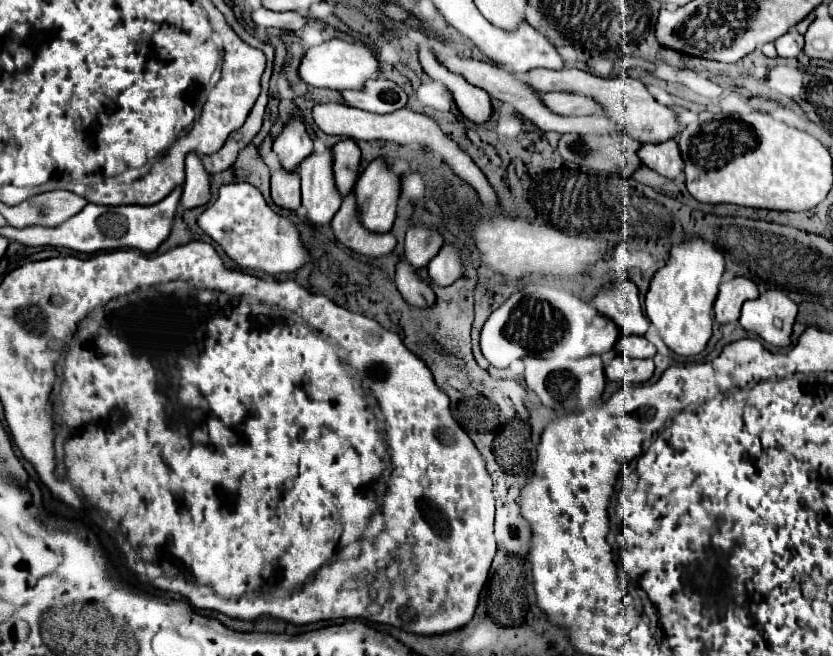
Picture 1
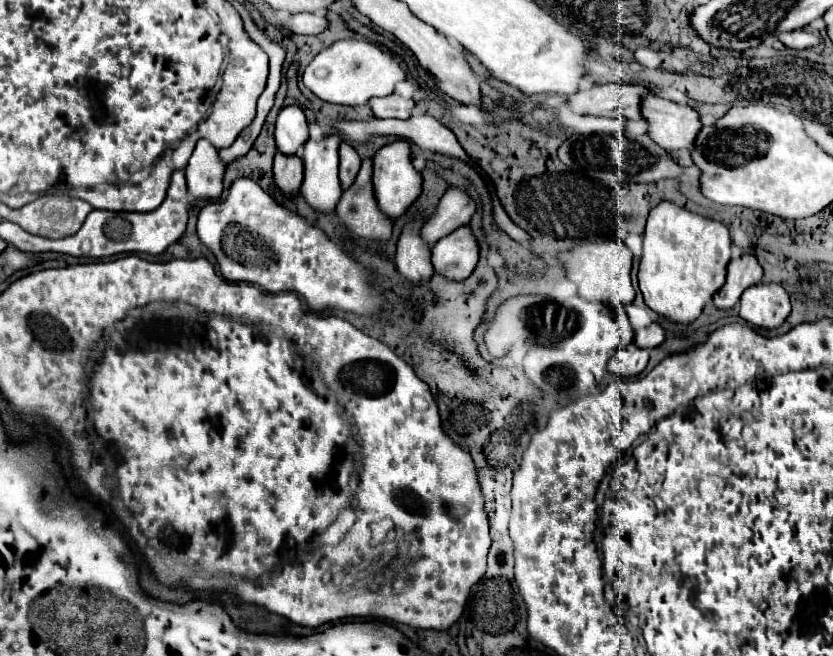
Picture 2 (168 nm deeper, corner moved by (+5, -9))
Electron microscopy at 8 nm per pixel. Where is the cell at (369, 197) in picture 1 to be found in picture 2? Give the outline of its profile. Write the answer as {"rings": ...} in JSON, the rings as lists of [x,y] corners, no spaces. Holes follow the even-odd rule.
{"rings":[[[395,141],[375,153],[375,157],[373,157],[373,189],[375,189],[377,207],[391,221],[399,219],[407,211],[407,207],[417,199],[417,195],[421,193],[421,175],[411,165],[407,141]]]}

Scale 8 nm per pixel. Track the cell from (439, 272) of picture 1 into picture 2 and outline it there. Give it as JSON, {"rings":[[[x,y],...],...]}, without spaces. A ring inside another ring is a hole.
{"rings":[[[459,227],[431,247],[435,273],[449,281],[465,281],[479,259],[479,247],[469,227]]]}

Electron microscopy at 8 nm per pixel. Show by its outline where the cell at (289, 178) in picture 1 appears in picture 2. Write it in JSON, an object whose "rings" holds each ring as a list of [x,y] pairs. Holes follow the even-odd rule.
{"rings":[[[275,155],[273,163],[273,181],[281,189],[285,197],[295,197],[299,193],[301,181],[303,181],[303,161],[299,155]]]}

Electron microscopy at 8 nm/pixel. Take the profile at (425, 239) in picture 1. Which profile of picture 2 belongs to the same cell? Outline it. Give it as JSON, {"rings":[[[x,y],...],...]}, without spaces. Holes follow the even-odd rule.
{"rings":[[[447,189],[441,197],[435,213],[421,227],[421,239],[431,247],[441,237],[453,233],[455,229],[469,223],[475,213],[475,203],[459,189]]]}

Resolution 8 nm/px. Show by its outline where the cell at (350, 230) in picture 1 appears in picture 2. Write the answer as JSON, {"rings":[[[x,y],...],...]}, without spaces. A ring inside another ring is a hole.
{"rings":[[[371,159],[363,161],[355,183],[347,191],[343,191],[343,197],[337,205],[337,217],[341,225],[357,239],[369,243],[389,241],[393,221],[379,213],[377,203],[373,199]]]}

